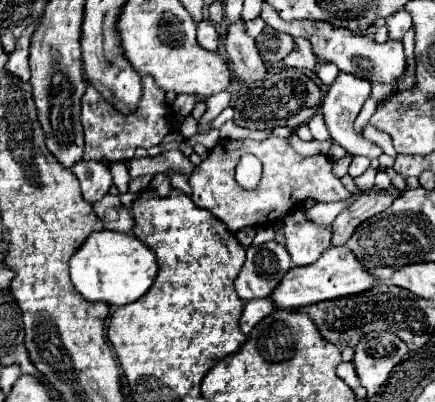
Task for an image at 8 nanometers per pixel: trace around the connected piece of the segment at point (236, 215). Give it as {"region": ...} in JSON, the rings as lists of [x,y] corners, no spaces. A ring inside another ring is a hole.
{"region":[[[269,138],[265,142],[221,140],[219,146],[215,146],[209,152],[209,156],[197,166],[197,172],[189,182],[193,188],[191,200],[199,208],[213,212],[213,216],[225,222],[233,232],[245,226],[269,224],[273,218],[285,216],[291,208],[303,204],[309,198],[317,202],[337,202],[357,198],[357,194],[347,192],[341,180],[333,174],[333,160],[329,156],[325,154],[301,156],[293,150],[293,146],[285,138]],[[245,152],[255,154],[263,164],[263,178],[259,186],[253,190],[245,190],[235,182],[235,166]]]}

